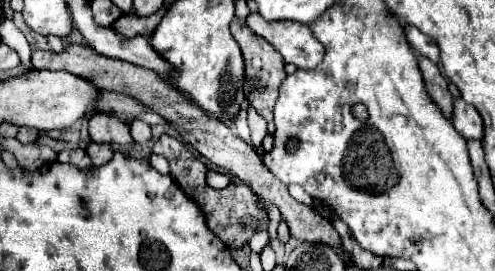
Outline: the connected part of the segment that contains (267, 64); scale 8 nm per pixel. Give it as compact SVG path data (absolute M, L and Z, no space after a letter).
M235 19L231 23L231 33L233 33L235 41L239 43L241 53L245 57L245 97L247 97L247 103L261 117L265 117L267 121L271 121L273 119L273 105L275 105L277 95L279 95L279 87L281 87L283 79L287 77L283 57L265 39L261 39L259 35L255 35L245 23L239 23L239 19Z

